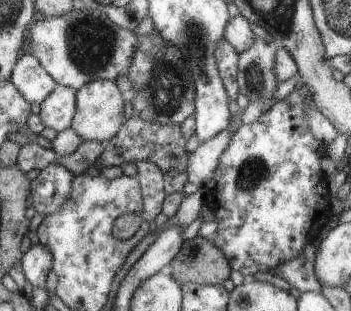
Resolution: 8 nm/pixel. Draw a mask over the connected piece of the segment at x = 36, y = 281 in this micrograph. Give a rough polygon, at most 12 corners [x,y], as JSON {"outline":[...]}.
{"outline":[[43,244],[31,245],[21,260],[25,279],[45,289],[54,255]]}

